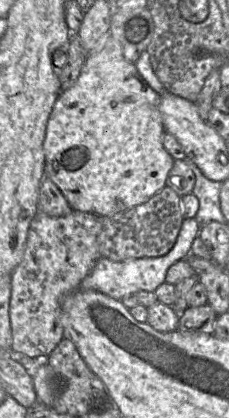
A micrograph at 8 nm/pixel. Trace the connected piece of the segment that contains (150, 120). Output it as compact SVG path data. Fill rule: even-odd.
M109 35L100 52L88 53L88 57L76 83L68 90L62 91L55 102L47 123L46 137L43 143L45 176L49 177L59 188L73 210L92 213L97 216L113 216L147 202L166 186L168 174L174 165L175 159L163 146L165 128L159 105L160 94L154 91L142 78L136 65L126 60L120 43L113 36Z

